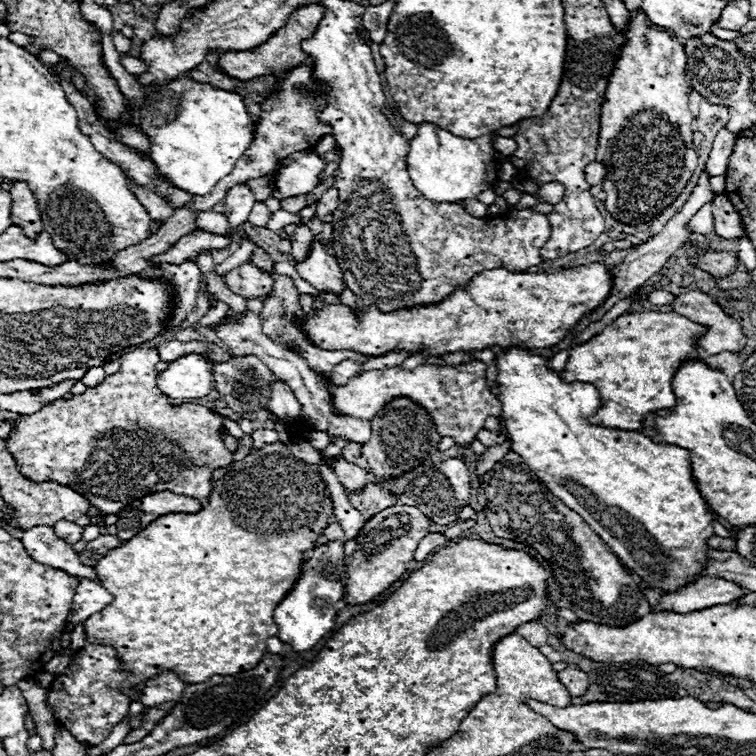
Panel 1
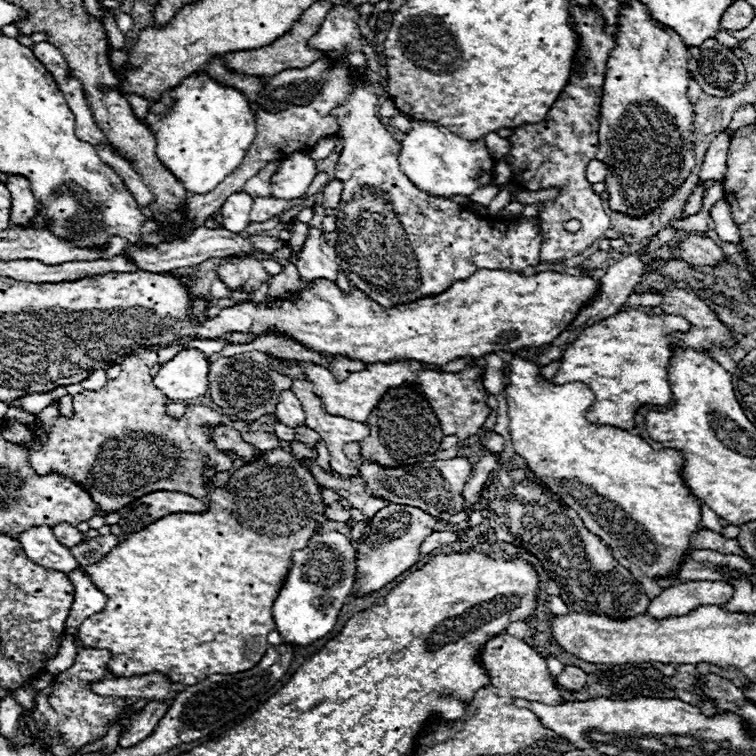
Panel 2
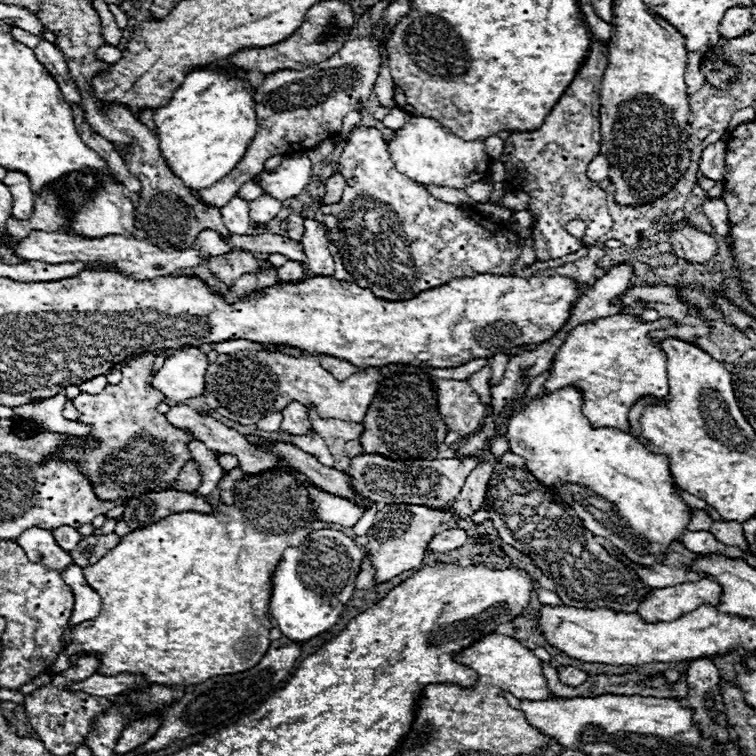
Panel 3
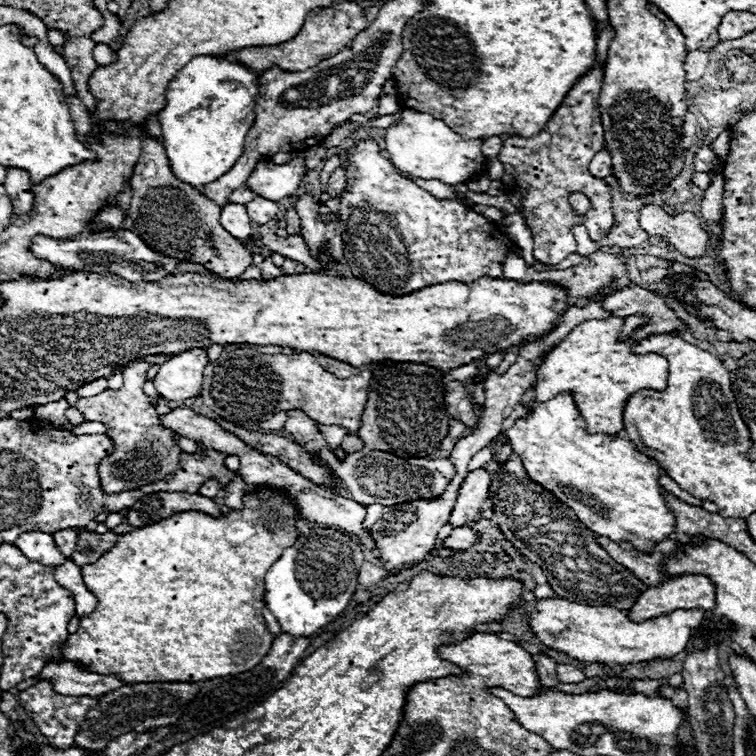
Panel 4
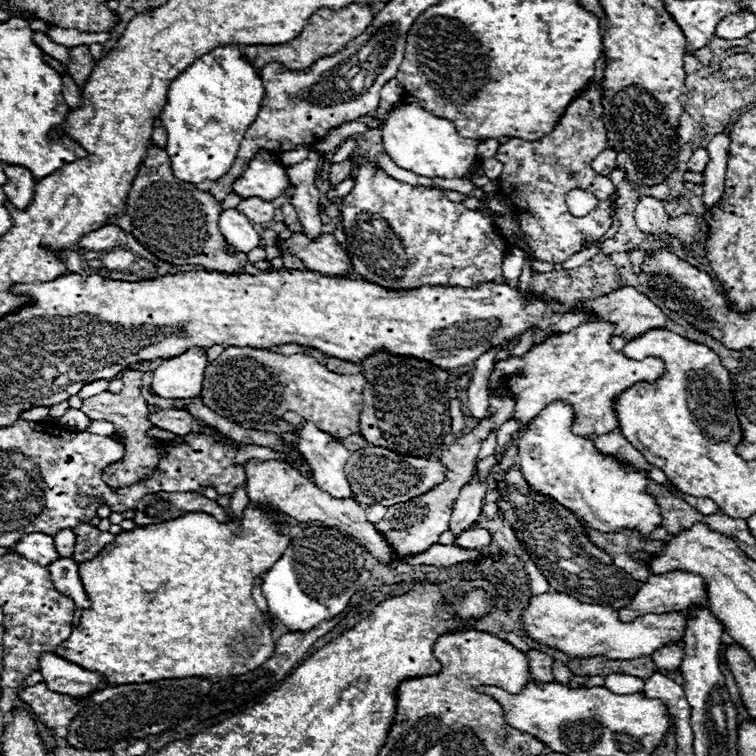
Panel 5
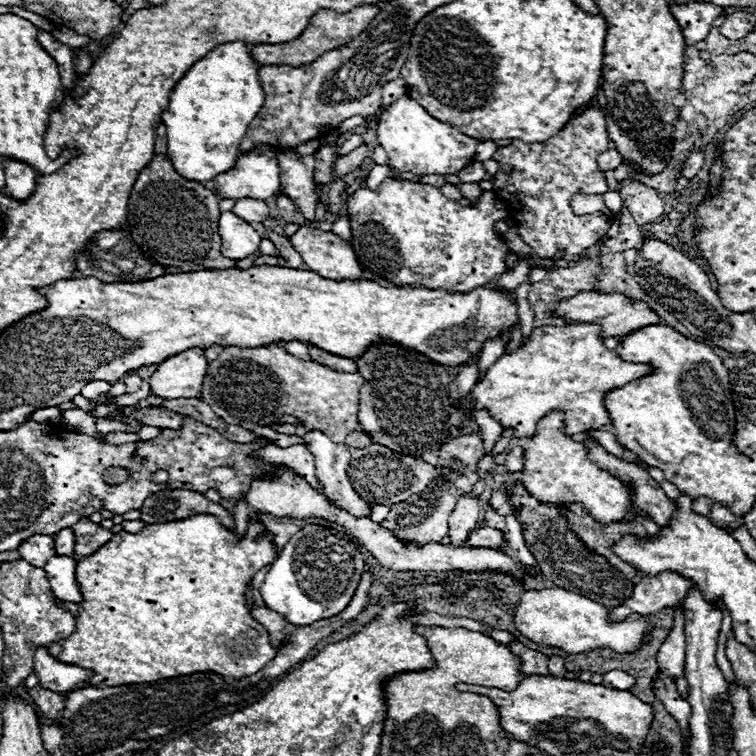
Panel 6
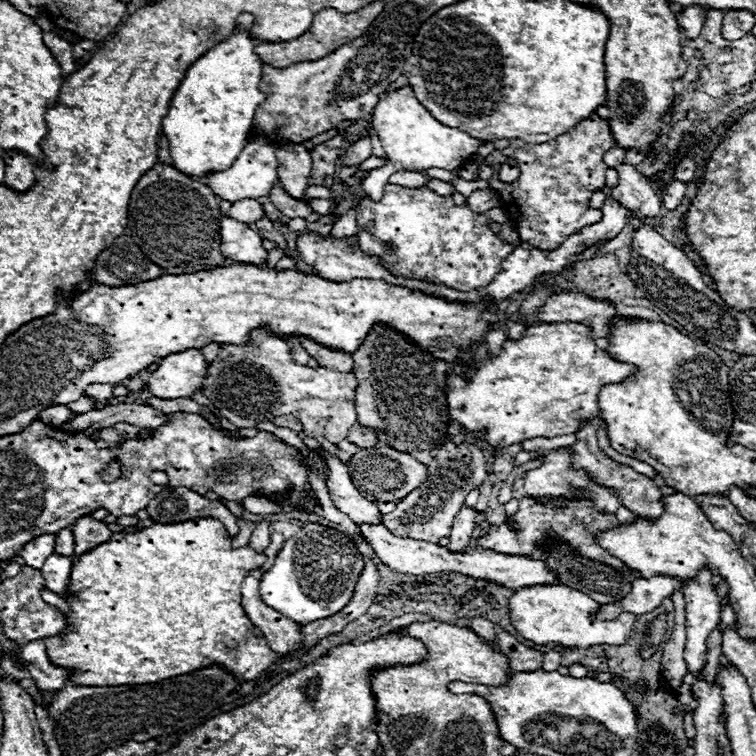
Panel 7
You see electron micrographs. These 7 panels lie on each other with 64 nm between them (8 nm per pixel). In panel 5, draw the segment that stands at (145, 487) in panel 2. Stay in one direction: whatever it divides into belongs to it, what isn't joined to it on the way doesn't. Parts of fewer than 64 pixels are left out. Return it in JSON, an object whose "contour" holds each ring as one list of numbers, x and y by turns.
{"contour":[[126,370,126,372,122,372,122,382,124,382,122,392,118,392,118,394,102,392,98,396,86,398,84,406,82,406,82,412,86,416,90,416,92,420,108,420,108,422,112,422,116,426,116,434,124,434,126,436,126,440,124,440,124,444,126,444,124,462,110,464,102,472,104,482,110,488,122,488,122,486,134,484,134,482,150,476,154,472,156,464,160,462,160,452,162,452,158,448,158,440,146,436,146,430,152,428,152,424,148,422,148,412,150,412,148,404,140,396,140,390,142,390,142,372,138,372,138,370]]}

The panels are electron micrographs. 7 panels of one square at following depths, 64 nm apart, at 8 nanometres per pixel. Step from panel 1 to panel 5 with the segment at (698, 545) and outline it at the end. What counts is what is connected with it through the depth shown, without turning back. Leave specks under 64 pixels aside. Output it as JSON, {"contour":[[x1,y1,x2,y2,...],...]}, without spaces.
{"contour":[[552,402,548,408,544,408,544,410,532,420,532,424,528,426,526,432,518,432,518,434,514,436,514,438,516,438,516,444,518,444,518,464,520,464,520,470,522,470,524,478,526,478,526,482,528,482,536,492,540,492,540,494,556,500,558,504,574,510,578,516,582,516,582,520,584,520,588,526,592,526,592,528,596,528,596,530,600,530,600,532,614,532,614,530,618,530,618,528,640,528,640,532,642,532,644,536,648,536,652,528,660,526,662,518,660,518,660,514,658,514,656,502,652,500,652,496,646,494,646,480,648,480,646,472,628,472,628,470,622,470,622,468,614,462,614,456,602,458,602,454,596,450,594,442,592,442,592,440,586,440,586,438,582,438,582,436,572,434,572,432,570,432,570,426,572,426,572,410,570,410,568,406,564,406,562,402]]}

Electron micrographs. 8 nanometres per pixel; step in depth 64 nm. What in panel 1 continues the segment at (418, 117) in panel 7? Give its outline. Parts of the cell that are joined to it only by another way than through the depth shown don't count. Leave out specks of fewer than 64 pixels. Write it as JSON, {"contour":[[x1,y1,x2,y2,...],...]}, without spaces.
{"contour":[[422,122,418,126,418,132,412,140,408,140,408,156,406,156,406,168,408,168,408,174,414,182,414,186,424,194,428,196,428,200,436,200,436,202,462,202,462,200,470,200,470,198,476,198,482,190,486,188,492,188,498,180,498,160,494,158,494,148,492,148,492,140,490,140,490,134,486,136,480,136,480,138,474,138,474,140,468,140,468,138,460,138,460,136,454,136,450,132,446,132,444,128,436,126,436,124,430,124,430,122]]}

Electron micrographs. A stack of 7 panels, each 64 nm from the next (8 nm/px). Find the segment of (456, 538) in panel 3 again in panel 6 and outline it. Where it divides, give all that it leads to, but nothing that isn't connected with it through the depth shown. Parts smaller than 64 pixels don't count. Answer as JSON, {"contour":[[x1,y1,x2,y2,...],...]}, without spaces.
{"contour":[[484,526,476,532,472,532,472,536,468,536,468,546,482,546,482,548,502,550,502,548,508,546,508,542,506,542,502,530]]}

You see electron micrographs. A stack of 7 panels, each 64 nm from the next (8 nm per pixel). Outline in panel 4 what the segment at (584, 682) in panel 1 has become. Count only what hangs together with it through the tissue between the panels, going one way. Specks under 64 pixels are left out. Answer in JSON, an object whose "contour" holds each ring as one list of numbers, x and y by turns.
{"contour":[[558,664,556,666,556,676,558,676,560,682,566,682,566,684,574,684,574,682,584,680,584,674,578,668,570,666,570,664]]}

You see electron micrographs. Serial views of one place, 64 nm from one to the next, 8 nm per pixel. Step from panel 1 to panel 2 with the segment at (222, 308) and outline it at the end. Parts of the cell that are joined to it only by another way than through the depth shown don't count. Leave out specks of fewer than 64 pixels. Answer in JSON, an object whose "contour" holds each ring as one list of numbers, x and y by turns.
{"contour":[[233,290,231,291,231,298,229,299,218,299,218,300,212,300,212,308,210,308,210,316,214,316,222,306,234,306,236,302,238,301,246,301,248,300,251,296,250,293,246,293,242,290]]}

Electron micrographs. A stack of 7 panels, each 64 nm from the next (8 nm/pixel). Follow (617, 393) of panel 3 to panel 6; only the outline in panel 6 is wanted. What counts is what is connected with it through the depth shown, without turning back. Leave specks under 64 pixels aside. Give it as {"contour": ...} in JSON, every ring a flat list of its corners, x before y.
{"contour":[[596,324,538,326,520,348,502,354,464,398,454,400,454,408,462,418,472,418,474,410,486,408,502,428,514,430,516,438,534,436,538,420,558,410,564,414,564,434,580,434,610,424,610,416,602,404,602,396,608,390,620,388,648,372,648,364,624,362,612,350,604,348,600,326]]}

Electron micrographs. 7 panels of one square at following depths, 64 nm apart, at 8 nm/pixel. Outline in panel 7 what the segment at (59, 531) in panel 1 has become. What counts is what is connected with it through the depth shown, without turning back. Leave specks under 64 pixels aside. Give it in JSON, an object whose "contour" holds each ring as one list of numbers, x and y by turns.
{"contour":[[64,528,56,534,56,554,68,556,68,558,74,556,74,536,70,528]]}

